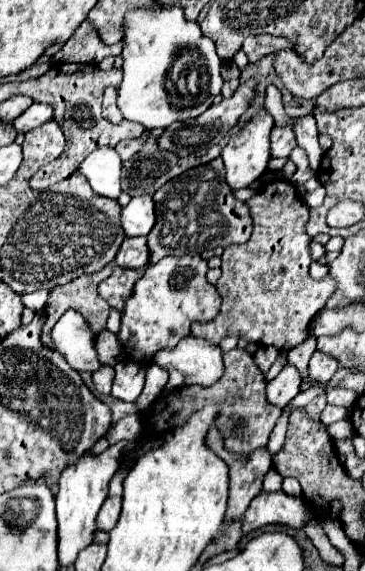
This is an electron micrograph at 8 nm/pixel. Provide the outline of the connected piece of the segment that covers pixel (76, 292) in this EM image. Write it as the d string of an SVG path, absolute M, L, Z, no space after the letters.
M108 265L108 267L104 267L102 271L98 271L98 273L94 273L94 275L82 275L82 277L78 277L78 279L74 279L72 283L66 283L66 285L62 285L62 287L54 287L54 289L50 291L48 301L46 301L46 307L44 307L44 311L46 311L46 323L44 323L42 335L40 335L40 339L42 339L42 343L44 343L46 347L54 349L54 341L50 341L50 327L58 321L58 317L62 317L62 313L64 313L66 309L74 309L74 311L82 313L82 317L84 317L86 323L90 325L92 337L98 337L98 333L100 333L102 329L106 329L106 319L108 319L108 313L110 313L110 305L98 295L96 289L98 289L98 283L104 281L110 273L112 273L112 267Z

